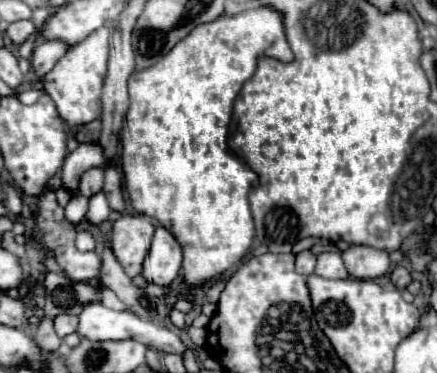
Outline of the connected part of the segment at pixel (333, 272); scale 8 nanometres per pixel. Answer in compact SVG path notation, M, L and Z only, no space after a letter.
M338 251L320 253L314 273L320 277L326 277L326 279L346 279L348 277L348 271L346 271L344 261Z

